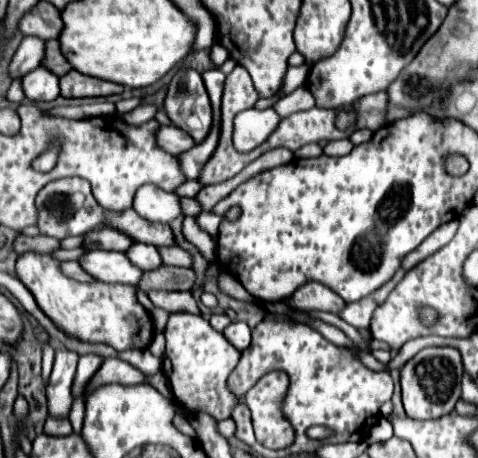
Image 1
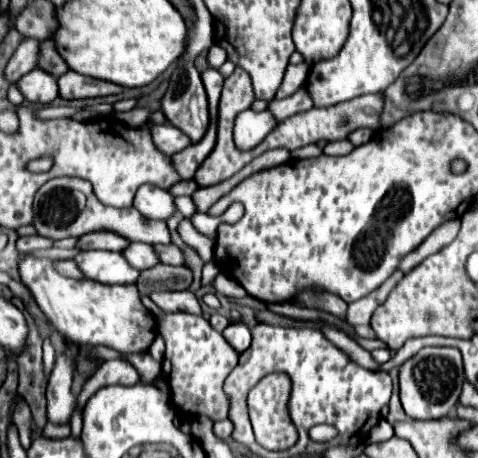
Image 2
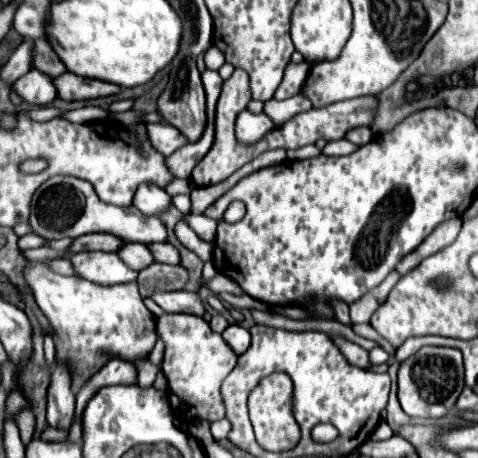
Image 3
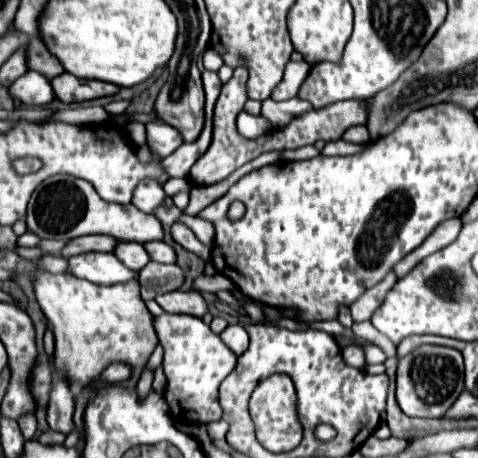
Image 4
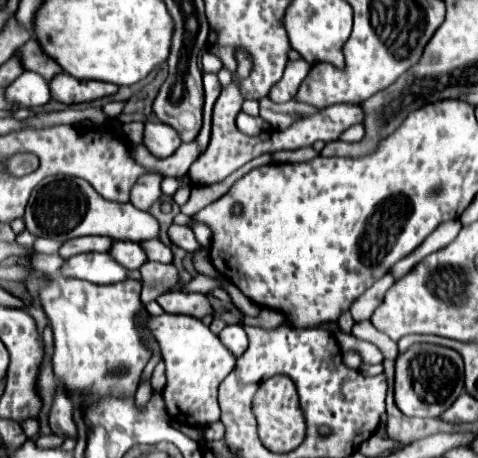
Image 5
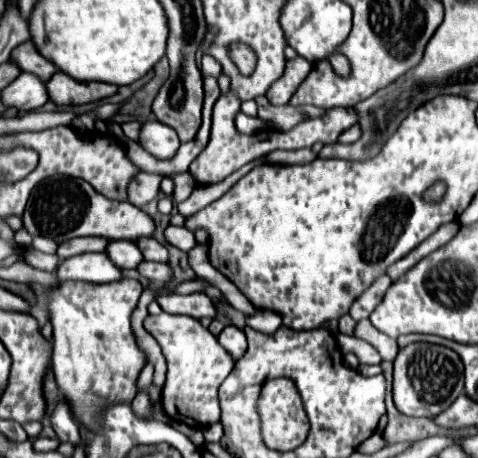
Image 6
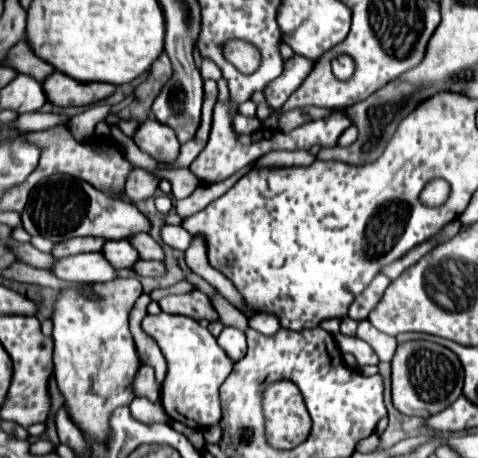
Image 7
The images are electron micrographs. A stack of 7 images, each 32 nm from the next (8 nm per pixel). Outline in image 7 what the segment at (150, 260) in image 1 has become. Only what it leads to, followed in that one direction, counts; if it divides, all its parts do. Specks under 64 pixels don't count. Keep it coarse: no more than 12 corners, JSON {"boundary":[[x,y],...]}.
{"boundary":[[128,240],[106,242],[114,268],[132,268],[140,254]]}

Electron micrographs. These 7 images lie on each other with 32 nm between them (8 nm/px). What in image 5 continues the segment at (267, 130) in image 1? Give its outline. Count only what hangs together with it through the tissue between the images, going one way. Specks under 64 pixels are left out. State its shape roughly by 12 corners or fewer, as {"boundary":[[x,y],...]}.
{"boundary":[[238,116],[238,128],[246,136],[258,136],[270,124],[260,116]]}

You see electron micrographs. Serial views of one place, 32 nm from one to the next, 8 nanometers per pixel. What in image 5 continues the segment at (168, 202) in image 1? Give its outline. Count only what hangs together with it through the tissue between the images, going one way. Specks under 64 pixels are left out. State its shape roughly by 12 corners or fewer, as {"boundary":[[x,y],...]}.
{"boundary":[[160,176],[132,188],[132,204],[144,212],[162,198]]}

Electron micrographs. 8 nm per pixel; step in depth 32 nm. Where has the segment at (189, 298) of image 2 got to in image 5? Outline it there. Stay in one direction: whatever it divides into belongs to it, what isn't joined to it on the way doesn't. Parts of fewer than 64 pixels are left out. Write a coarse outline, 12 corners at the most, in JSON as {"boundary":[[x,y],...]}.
{"boundary":[[166,292],[156,302],[168,314],[204,318],[212,306],[204,294]]}

